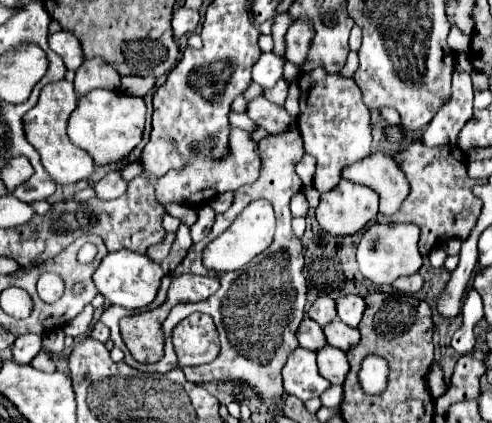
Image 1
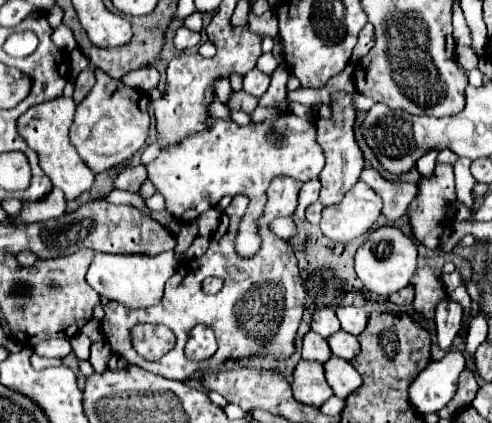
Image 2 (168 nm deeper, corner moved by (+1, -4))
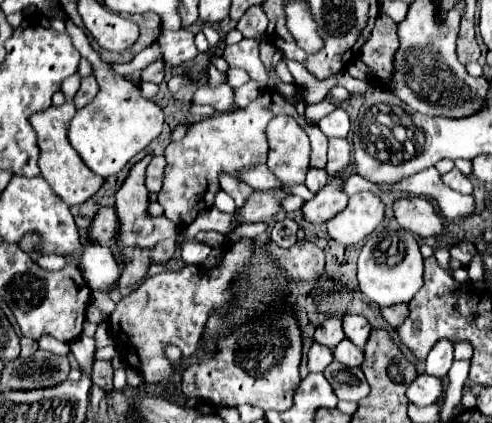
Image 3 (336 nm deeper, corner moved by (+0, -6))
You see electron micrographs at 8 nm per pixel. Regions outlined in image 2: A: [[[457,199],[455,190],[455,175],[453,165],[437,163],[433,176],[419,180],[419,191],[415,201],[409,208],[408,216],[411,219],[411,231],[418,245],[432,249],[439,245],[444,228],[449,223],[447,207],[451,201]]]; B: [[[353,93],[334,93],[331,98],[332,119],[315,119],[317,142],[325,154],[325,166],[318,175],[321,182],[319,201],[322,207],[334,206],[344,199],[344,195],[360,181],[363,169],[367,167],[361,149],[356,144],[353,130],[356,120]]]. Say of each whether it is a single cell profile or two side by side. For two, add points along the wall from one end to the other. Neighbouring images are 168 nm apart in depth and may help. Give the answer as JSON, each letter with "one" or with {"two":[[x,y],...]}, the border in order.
{"A":"one","B":"one"}

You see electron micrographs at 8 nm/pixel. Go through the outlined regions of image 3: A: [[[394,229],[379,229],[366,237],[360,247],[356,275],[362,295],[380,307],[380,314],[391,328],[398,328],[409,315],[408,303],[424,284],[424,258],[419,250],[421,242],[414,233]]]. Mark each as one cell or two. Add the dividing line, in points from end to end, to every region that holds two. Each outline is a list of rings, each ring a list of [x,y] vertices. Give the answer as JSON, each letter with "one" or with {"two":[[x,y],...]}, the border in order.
{"A":{"two":[[407,303],[394,303],[391,306],[380,307]]}}

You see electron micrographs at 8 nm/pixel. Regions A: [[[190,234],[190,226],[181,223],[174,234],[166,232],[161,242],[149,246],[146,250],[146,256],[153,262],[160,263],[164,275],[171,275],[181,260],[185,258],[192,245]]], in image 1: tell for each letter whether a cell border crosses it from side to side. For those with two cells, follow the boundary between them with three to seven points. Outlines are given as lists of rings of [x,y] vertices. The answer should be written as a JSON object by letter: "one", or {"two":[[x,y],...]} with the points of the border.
{"A":{"two":[[173,234],[168,253],[160,263]]}}

